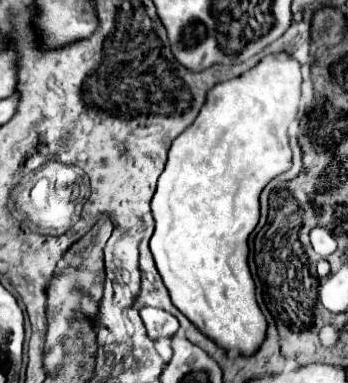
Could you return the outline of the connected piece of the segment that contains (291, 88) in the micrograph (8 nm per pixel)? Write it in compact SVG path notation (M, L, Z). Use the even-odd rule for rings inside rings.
M279 51L279 53L271 53L267 57L263 57L255 67L251 67L249 71L245 71L243 75L235 77L235 79L227 79L217 83L215 87L211 87L207 91L207 99L205 105L201 107L197 119L173 141L171 149L169 149L169 159L165 165L165 171L159 177L157 183L157 191L153 195L151 201L151 209L153 209L153 217L155 217L155 233L151 237L151 253L155 257L157 263L157 271L171 295L173 305L199 329L203 331L207 337L213 339L213 343L217 343L219 347L223 347L225 351L235 349L239 355L243 357L251 357L259 351L259 347L267 341L267 319L265 315L261 315L261 307L257 301L257 285L253 281L251 269L249 269L249 235L253 233L253 229L259 223L259 193L265 189L265 185L275 179L277 175L285 173L291 169L291 147L289 147L289 137L287 137L287 129L291 125L291 121L297 117L297 105L301 99L301 63L297 59L293 59L289 53Z

